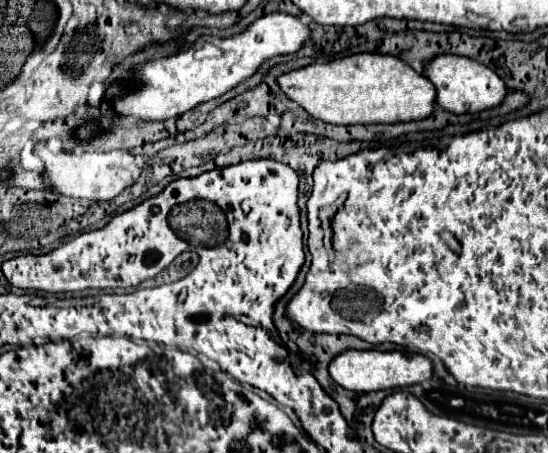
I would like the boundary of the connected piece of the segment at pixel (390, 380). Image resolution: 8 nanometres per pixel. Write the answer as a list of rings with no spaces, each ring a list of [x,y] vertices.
[[[366,349],[366,351],[344,351],[332,363],[328,365],[328,373],[332,381],[348,391],[382,391],[382,389],[394,389],[394,387],[408,387],[422,383],[430,379],[432,375],[432,363],[420,355],[420,353],[406,353],[406,351],[378,351],[378,349]]]

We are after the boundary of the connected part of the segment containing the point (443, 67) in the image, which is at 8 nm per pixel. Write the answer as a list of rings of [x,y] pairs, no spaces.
[[[452,53],[436,55],[426,63],[422,75],[434,85],[436,103],[450,113],[476,113],[482,109],[490,109],[500,105],[506,95],[504,81],[490,67],[462,55]]]

